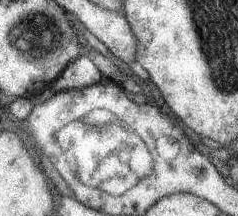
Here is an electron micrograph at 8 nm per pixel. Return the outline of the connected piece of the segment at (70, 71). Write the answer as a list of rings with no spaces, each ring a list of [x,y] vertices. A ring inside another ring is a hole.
[[[79,56],[48,86],[50,91],[62,92],[72,89],[86,88],[94,83],[104,81],[98,69],[88,57]]]

